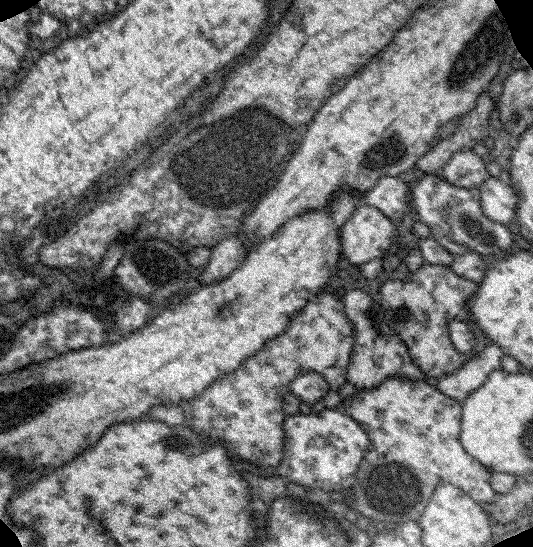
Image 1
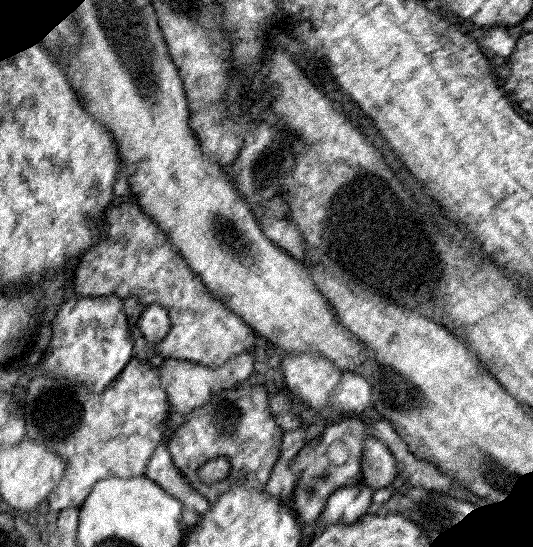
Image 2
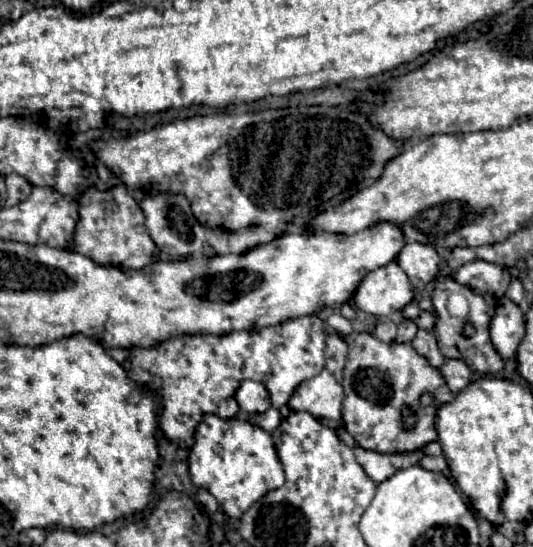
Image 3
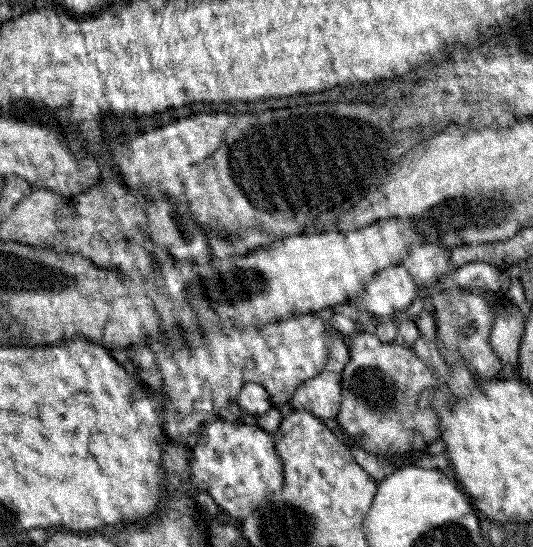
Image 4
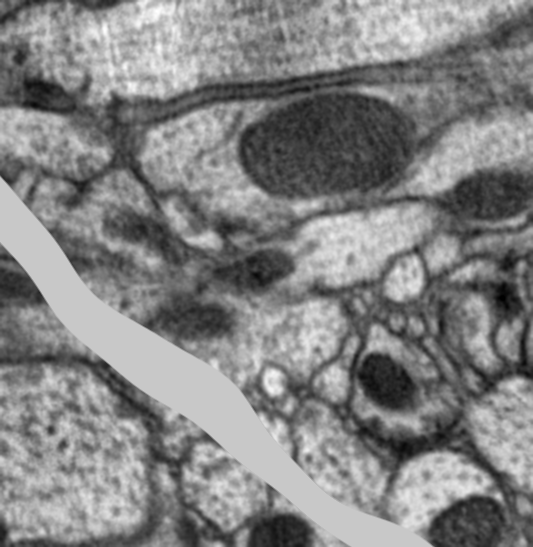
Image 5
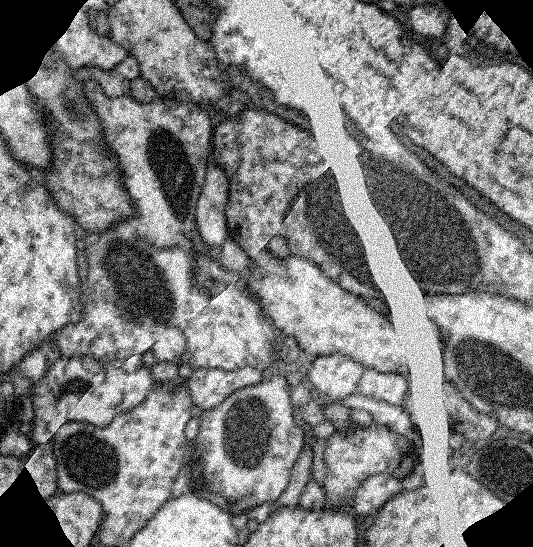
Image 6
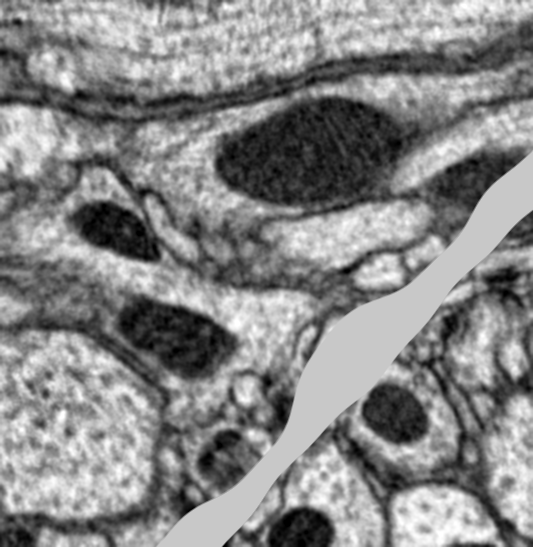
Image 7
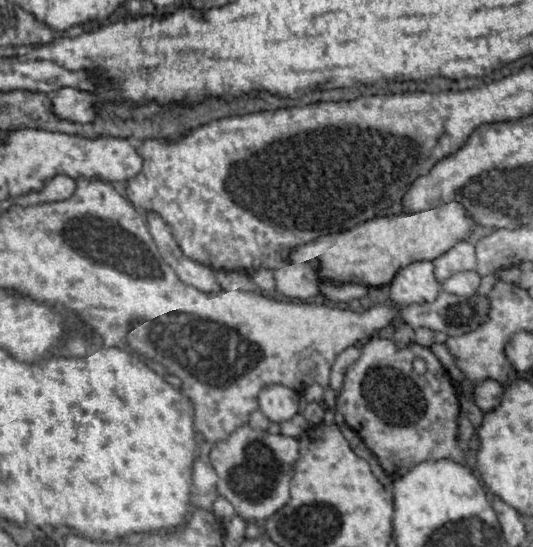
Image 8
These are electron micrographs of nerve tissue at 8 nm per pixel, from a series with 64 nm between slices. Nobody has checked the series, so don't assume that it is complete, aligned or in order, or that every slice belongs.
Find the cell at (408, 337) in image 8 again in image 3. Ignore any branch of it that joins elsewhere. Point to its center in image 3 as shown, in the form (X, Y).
(386, 333)

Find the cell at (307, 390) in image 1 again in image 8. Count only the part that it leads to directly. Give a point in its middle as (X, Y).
(279, 403)

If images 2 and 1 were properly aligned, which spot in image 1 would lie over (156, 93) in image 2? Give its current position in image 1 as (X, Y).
(82, 376)

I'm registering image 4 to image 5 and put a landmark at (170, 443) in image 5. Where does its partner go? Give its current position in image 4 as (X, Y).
(186, 427)

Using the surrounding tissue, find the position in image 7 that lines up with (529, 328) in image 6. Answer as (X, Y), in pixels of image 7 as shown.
(465, 131)

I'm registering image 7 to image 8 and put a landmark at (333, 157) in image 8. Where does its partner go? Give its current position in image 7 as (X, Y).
(327, 134)

